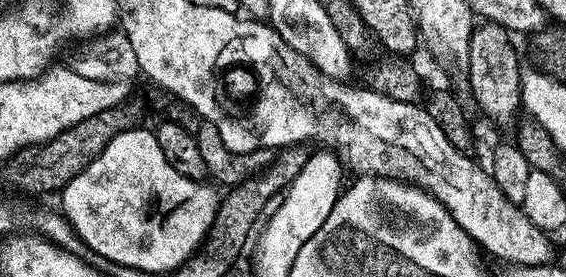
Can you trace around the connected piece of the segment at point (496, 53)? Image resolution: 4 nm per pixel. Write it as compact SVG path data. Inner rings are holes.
M484 22L481 25L481 28L480 25L473 27L470 38L470 54L466 65L468 88L472 91L477 106L484 111L485 118L493 120L500 128L508 128L512 123L517 123L516 111L519 113L522 108L520 56L512 45L513 33L507 32L501 24Z

